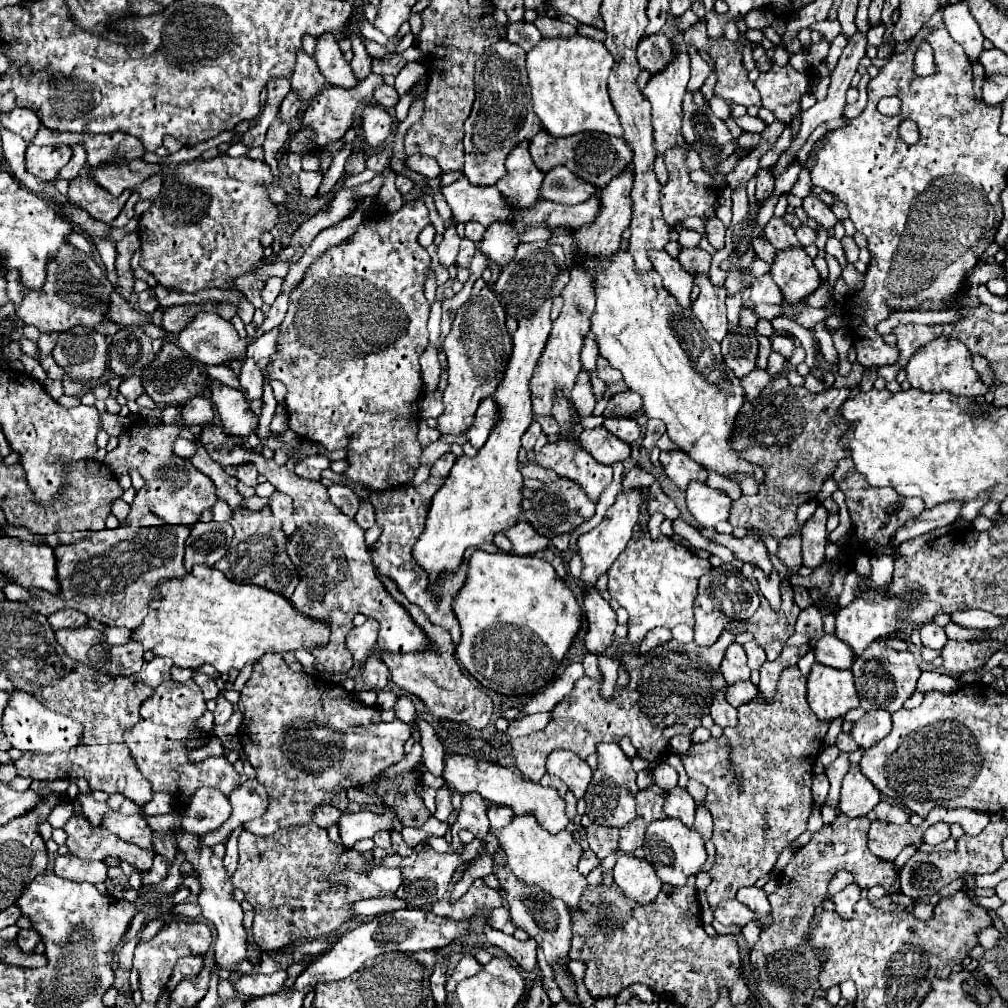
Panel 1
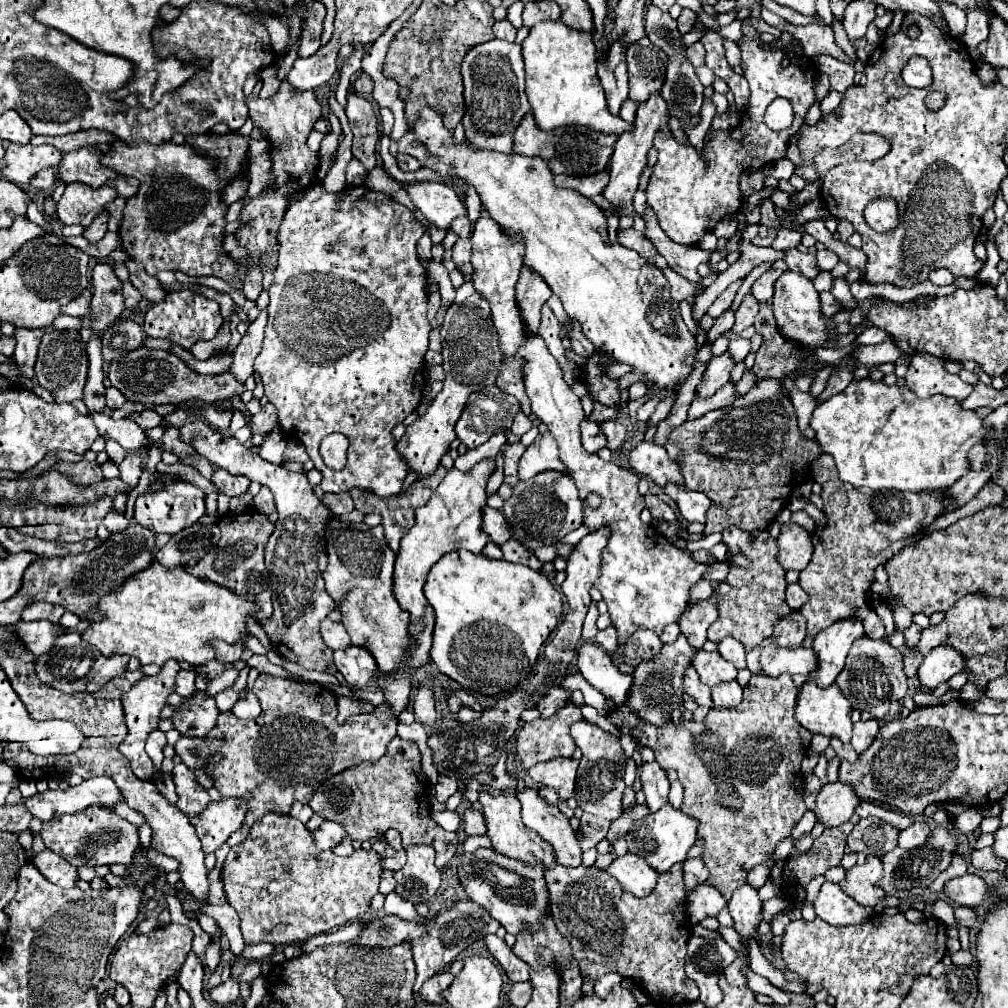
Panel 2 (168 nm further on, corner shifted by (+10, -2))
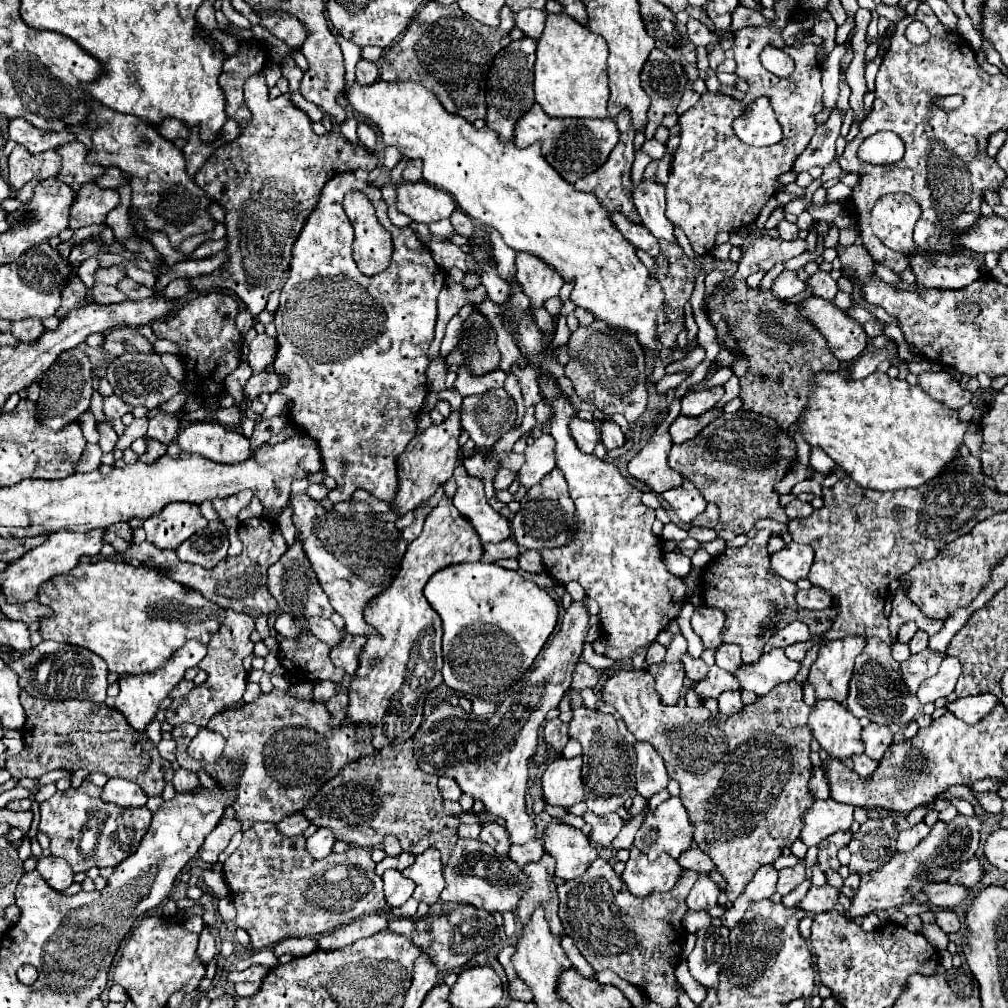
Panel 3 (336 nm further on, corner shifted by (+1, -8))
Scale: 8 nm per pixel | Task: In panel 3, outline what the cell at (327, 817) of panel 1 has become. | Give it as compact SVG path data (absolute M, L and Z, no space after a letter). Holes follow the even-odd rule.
M293 813L291 817L285 817L283 821L277 823L277 831L283 835L283 837L295 837L295 835L301 835L311 823L303 817L303 813Z

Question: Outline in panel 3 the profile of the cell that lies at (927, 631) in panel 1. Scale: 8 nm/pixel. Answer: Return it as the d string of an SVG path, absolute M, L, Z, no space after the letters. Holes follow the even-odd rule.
M917 631L917 633L913 635L913 639L909 641L909 649L911 649L911 653L919 653L919 651L923 651L923 649L927 647L927 639L929 639L929 635L927 635L925 631Z

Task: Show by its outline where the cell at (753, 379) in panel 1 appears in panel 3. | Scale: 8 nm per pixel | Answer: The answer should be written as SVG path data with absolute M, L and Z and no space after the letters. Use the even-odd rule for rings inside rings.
M719 409L719 411L709 411L709 413L705 413L703 417L699 417L699 419L691 419L691 417L683 417L683 415L679 415L673 423L671 423L671 427L669 427L669 435L671 435L671 441L673 443L685 443L685 441L689 441L689 439L693 439L703 427L707 427L711 421L713 421L713 417L719 417L723 411Z

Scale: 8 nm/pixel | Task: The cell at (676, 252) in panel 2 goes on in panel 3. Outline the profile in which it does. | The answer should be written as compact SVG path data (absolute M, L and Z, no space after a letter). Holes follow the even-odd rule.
M657 177L641 179L639 187L633 191L633 201L643 219L643 225L657 239L675 241L673 223L665 217L665 185L661 185Z

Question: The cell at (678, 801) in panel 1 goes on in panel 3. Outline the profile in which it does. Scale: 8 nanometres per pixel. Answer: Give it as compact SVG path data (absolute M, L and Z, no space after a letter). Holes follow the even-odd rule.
M635 741L637 769L635 769L635 789L641 797L653 797L659 789L665 789L669 783L667 769L663 759L655 753L649 743Z

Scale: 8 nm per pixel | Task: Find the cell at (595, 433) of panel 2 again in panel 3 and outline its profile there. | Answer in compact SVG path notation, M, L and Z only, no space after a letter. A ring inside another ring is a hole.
M571 417L569 429L571 429L571 437L575 439L577 447L583 453L593 453L595 443L599 441L599 429L591 421L581 421L579 417Z

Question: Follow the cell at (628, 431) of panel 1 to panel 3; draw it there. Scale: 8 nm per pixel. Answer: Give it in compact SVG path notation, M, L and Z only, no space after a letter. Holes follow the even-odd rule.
M603 419L599 431L601 431L601 443L605 445L605 449L615 449L625 443L625 435L613 419Z

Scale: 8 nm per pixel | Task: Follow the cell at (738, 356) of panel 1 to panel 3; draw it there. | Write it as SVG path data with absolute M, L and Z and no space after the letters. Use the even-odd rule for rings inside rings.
M713 387L701 393L685 393L681 399L681 415L687 417L701 417L703 413L707 413L709 409L715 407L715 403L721 399L723 395L723 387Z

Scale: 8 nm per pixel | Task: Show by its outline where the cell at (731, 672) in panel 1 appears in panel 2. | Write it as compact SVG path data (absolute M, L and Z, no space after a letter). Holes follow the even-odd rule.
M698 651L692 663L700 675L700 681L706 683L708 687L714 687L722 681L734 681L736 679L736 667L722 659L722 655L718 655L718 651L708 653L708 651Z

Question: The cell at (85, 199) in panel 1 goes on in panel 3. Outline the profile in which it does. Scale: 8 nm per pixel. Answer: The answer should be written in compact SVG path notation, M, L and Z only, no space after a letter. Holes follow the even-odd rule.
M85 183L77 199L71 207L69 229L81 229L85 225L99 225L105 223L109 211L113 211L119 203L119 195L115 189L101 189L95 183Z

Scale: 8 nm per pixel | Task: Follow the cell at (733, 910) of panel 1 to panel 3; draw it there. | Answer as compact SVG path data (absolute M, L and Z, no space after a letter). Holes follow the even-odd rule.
M699 873L699 879L695 881L693 889L687 895L687 907L693 911L699 909L711 909L717 905L717 897L719 897L719 887L709 879L707 873Z

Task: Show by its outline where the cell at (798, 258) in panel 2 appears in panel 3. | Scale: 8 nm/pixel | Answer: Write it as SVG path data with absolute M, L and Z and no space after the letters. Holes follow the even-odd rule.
M817 271L815 275L811 275L811 279L807 281L809 287L813 287L813 295L823 297L827 301L833 301L837 295L837 283L831 279L831 275L827 271Z

